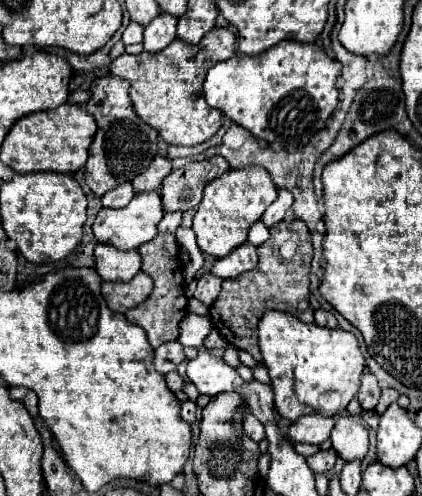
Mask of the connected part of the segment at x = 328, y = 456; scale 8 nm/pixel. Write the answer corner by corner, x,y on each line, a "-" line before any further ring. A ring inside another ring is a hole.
318,450
314,456
306,458
308,466
312,472
320,472
320,474
330,474
334,470
334,462
336,462
336,452
334,450

